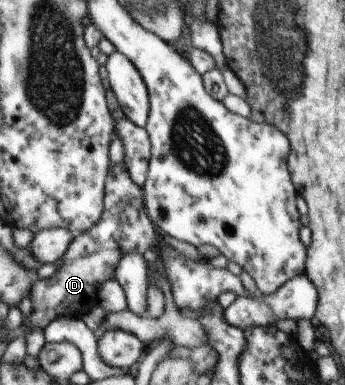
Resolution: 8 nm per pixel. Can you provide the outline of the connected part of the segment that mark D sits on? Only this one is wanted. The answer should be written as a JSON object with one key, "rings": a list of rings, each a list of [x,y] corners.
{"rings":[[[125,162],[111,166],[105,179],[103,216],[89,231],[73,238],[53,276],[35,281],[30,296],[33,312],[25,318],[27,330],[44,329],[61,315],[81,318],[97,304],[101,284],[115,279],[115,268],[123,254],[141,252],[152,256],[153,247],[159,244],[160,233],[144,208],[143,188],[129,178]]]}

